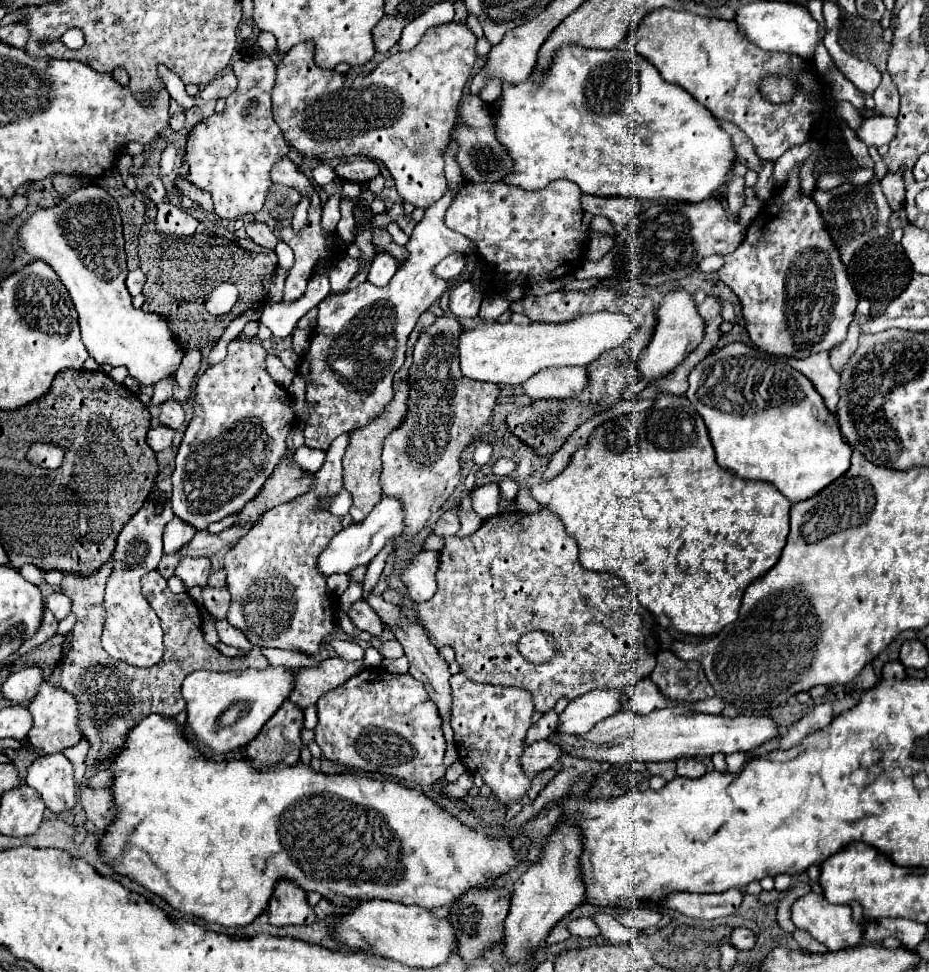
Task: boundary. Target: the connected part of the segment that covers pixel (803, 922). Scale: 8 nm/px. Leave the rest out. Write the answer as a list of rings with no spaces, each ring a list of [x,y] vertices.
[[[808,893],[792,905],[792,921],[798,929],[808,931],[814,939],[824,943],[830,951],[850,949],[850,947],[856,947],[864,941],[864,929],[858,921],[852,919],[852,907],[850,905],[828,903],[826,897],[818,895],[818,893]]]

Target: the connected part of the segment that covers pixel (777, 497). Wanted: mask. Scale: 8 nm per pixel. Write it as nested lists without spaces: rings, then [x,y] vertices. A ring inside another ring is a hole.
[[[660,393],[656,397],[654,407],[640,413],[636,419],[630,419],[630,417],[612,419],[612,421],[600,425],[598,429],[594,429],[588,439],[588,445],[584,445],[582,449],[578,449],[572,455],[572,461],[568,463],[564,473],[560,473],[558,477],[554,477],[548,483],[538,483],[536,487],[530,489],[530,495],[544,507],[550,507],[550,511],[554,511],[554,515],[558,515],[558,519],[564,523],[564,529],[576,539],[578,561],[584,569],[598,571],[598,573],[604,571],[604,573],[612,573],[612,575],[624,579],[636,591],[642,607],[646,607],[660,623],[672,625],[674,629],[678,629],[682,633],[692,633],[692,635],[714,635],[738,617],[738,609],[740,609],[746,587],[750,583],[754,583],[756,579],[764,577],[776,565],[782,549],[786,545],[788,531],[790,531],[788,511],[790,511],[792,503],[774,485],[770,485],[766,481],[746,481],[746,479],[738,479],[732,473],[724,471],[716,463],[708,429],[706,429],[702,417],[698,415],[698,411],[694,409],[694,405],[686,397],[676,397],[676,395],[666,395],[666,393]]]

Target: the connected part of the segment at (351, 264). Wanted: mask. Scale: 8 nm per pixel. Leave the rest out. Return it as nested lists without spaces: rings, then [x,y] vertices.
[[[342,255],[336,259],[336,263],[332,263],[328,279],[330,279],[330,287],[334,293],[342,293],[348,289],[350,281],[354,279],[354,275],[358,273],[358,259],[352,259],[350,255]]]

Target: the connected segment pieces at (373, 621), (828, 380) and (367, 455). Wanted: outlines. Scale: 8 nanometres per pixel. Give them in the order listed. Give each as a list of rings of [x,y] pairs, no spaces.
[[[360,599],[360,601],[356,601],[356,603],[350,605],[348,617],[352,619],[352,623],[358,629],[368,631],[372,637],[380,637],[382,631],[384,631],[384,623],[380,621],[380,617],[370,609],[370,605],[364,599]]]
[[[814,353],[806,359],[796,359],[796,357],[786,357],[786,361],[798,369],[800,373],[804,373],[814,387],[818,389],[818,393],[824,397],[826,405],[830,407],[830,411],[836,411],[836,403],[838,403],[838,383],[840,383],[840,375],[832,369],[830,361],[828,361],[828,353]]]
[[[412,351],[406,353],[406,363],[402,365],[402,369],[396,373],[394,377],[394,399],[390,401],[390,407],[386,407],[386,415],[382,415],[382,419],[374,419],[374,423],[368,423],[366,427],[362,427],[362,431],[352,431],[352,441],[344,453],[342,459],[342,467],[344,467],[344,489],[352,495],[352,507],[350,507],[350,515],[354,519],[354,523],[362,523],[366,519],[366,515],[372,511],[372,507],[382,499],[382,489],[380,489],[380,473],[382,473],[382,445],[384,439],[390,435],[390,431],[398,429],[402,425],[402,419],[408,413],[406,401],[408,401],[408,393],[410,393],[410,383],[408,383],[408,369],[412,363]]]

